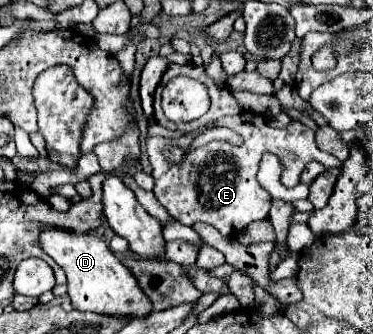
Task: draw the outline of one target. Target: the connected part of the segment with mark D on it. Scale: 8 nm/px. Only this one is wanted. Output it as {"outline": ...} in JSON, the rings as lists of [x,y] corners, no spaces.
{"outline":[[[40,227],[40,247],[64,269],[68,277],[68,297],[78,311],[92,311],[104,315],[126,315],[126,317],[146,317],[152,311],[152,303],[138,287],[136,279],[112,255],[108,245],[90,233],[70,233],[62,227]]]}

